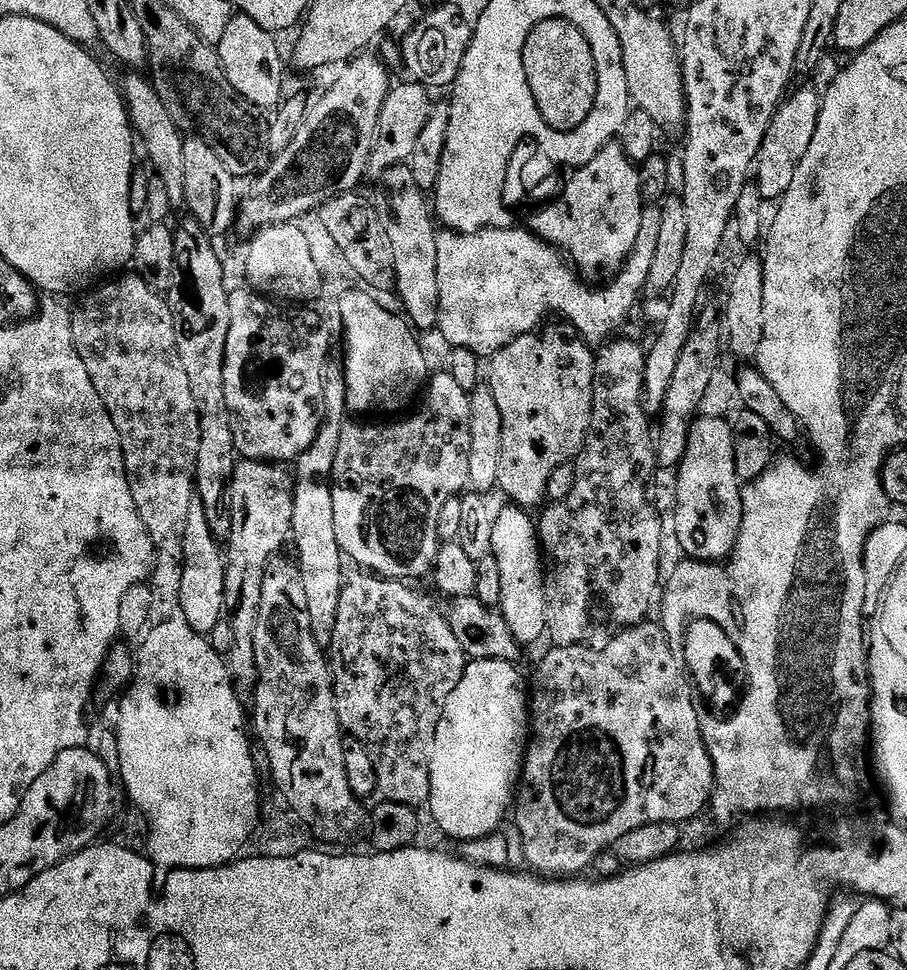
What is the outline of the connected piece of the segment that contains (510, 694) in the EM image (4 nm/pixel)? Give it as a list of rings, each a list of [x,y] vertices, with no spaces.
[[[469,659],[464,666],[462,674],[462,682],[458,682],[458,686],[454,690],[454,694],[450,694],[450,698],[444,707],[442,718],[438,722],[438,730],[434,734],[434,750],[430,754],[430,794],[426,805],[427,811],[432,811],[432,816],[436,819],[436,824],[455,842],[467,842],[469,840],[477,840],[483,836],[493,835],[497,831],[496,828],[504,820],[504,815],[509,815],[510,809],[514,804],[514,797],[518,792],[518,785],[522,780],[522,765],[526,755],[526,741],[530,736],[529,720],[530,720],[530,700],[526,695],[526,680],[520,677],[520,672],[516,669],[517,665],[510,660],[473,660]]]

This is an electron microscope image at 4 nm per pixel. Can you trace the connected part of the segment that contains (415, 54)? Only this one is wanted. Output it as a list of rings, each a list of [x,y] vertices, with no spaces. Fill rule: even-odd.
[[[455,7],[436,8],[428,12],[408,32],[404,40],[404,64],[413,81],[429,90],[447,89],[455,84],[472,41],[473,25],[460,17]]]

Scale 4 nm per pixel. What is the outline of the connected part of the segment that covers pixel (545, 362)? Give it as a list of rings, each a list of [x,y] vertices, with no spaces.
[[[567,322],[549,323],[535,332],[528,332],[520,336],[517,340],[507,341],[492,356],[492,361],[486,364],[486,386],[494,396],[494,402],[498,404],[498,414],[501,415],[502,428],[502,458],[498,458],[498,488],[509,496],[511,503],[515,507],[525,510],[539,509],[545,503],[547,494],[547,483],[552,472],[563,463],[571,461],[579,453],[580,447],[584,444],[584,436],[588,433],[588,428],[593,425],[592,421],[592,394],[594,392],[595,355],[593,349],[581,338],[575,328]]]

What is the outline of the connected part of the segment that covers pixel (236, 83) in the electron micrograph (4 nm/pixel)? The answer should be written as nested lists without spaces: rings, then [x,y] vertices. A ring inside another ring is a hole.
[[[233,14],[218,46],[218,64],[222,75],[228,79],[230,86],[234,86],[234,90],[238,90],[242,98],[246,98],[249,104],[262,110],[275,109],[286,92],[284,60],[280,57],[280,48],[276,45],[276,40],[277,37],[262,30],[262,26],[254,22],[254,18]]]

